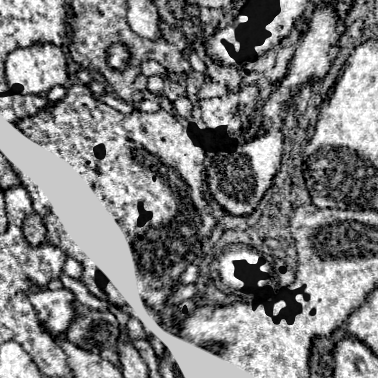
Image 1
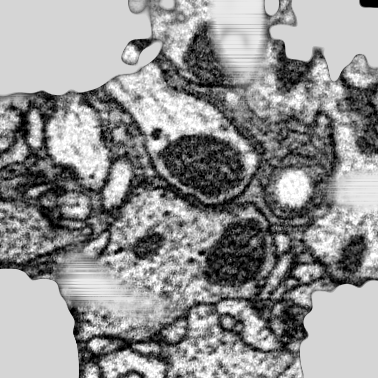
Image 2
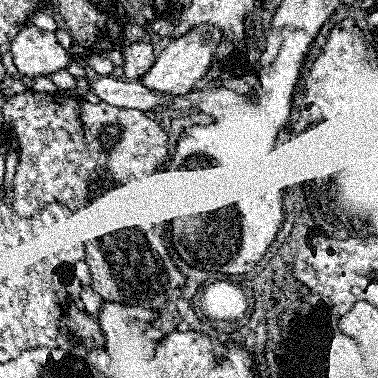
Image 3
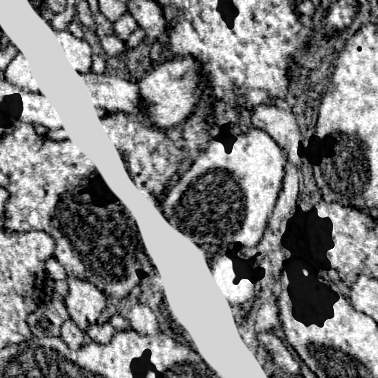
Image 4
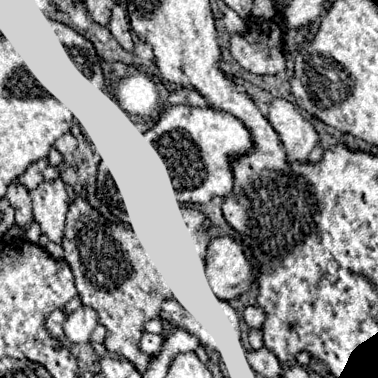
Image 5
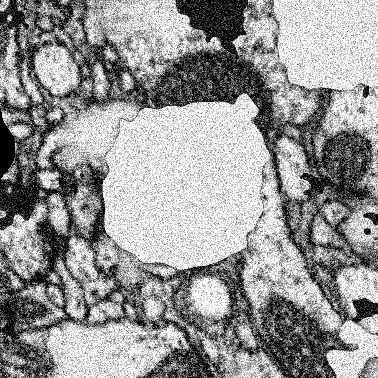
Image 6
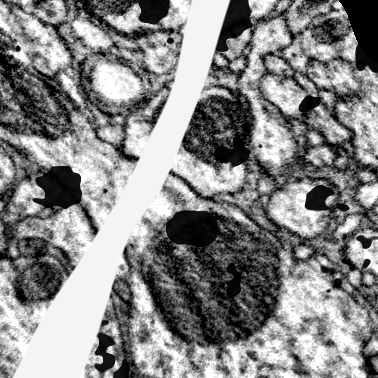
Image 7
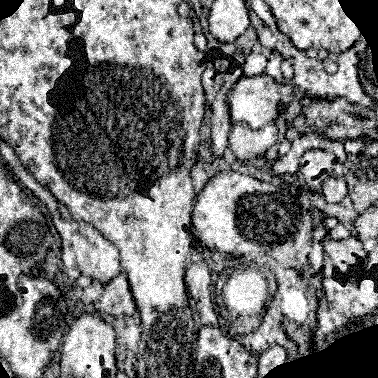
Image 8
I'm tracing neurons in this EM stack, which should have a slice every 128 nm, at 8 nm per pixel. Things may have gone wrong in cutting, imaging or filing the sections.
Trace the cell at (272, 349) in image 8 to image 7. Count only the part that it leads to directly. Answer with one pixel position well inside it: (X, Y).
(49, 9)

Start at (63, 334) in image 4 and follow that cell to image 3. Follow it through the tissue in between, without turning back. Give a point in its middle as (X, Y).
(99, 359)

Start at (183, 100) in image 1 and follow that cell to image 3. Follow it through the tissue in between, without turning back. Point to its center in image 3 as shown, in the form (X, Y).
(182, 64)

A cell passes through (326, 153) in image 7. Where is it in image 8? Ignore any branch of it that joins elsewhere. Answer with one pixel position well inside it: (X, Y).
(245, 145)

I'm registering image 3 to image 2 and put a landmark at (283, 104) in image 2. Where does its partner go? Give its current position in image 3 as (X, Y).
(303, 274)

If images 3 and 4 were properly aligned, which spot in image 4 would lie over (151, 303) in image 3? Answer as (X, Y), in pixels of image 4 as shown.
(125, 295)

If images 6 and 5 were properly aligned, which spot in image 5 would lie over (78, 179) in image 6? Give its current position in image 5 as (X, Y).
(110, 287)

